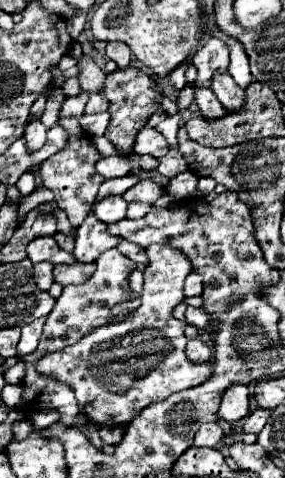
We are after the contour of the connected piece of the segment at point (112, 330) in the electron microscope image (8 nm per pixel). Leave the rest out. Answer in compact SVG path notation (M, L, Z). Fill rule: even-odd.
M150 245L146 249L146 255L150 259L150 265L144 271L144 293L140 297L142 303L136 309L136 313L132 313L128 319L124 319L120 323L98 327L98 329L90 331L84 339L80 339L80 343L66 347L60 353L48 353L36 363L36 371L40 375L52 377L52 379L68 385L76 393L80 413L86 417L86 423L94 425L96 429L102 429L106 425L108 427L128 425L144 407L148 407L156 401L162 401L162 399L170 397L172 393L196 387L196 385L204 383L204 379L208 379L208 375L210 375L212 363L198 365L186 357L186 353L184 353L186 343L188 343L188 339L184 337L186 321L178 321L172 315L172 309L184 299L182 287L184 287L186 275L192 271L190 259L182 251L176 251L174 247L164 247L164 245Z

